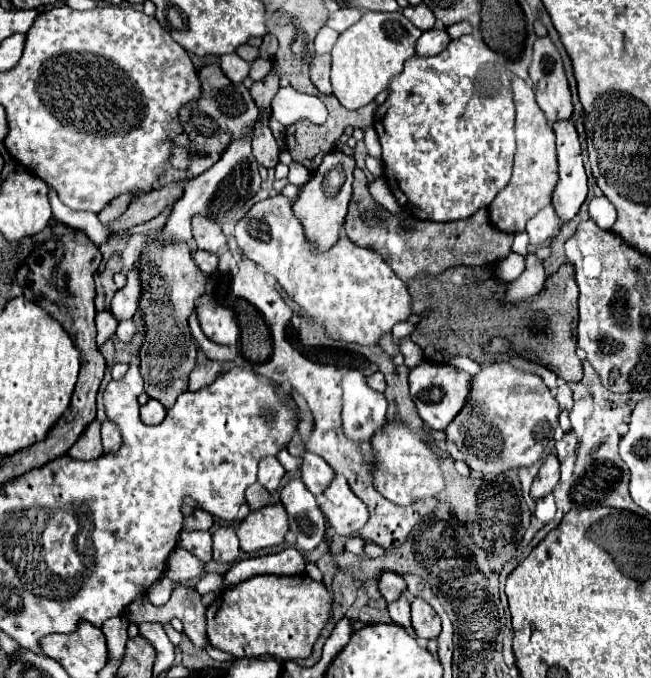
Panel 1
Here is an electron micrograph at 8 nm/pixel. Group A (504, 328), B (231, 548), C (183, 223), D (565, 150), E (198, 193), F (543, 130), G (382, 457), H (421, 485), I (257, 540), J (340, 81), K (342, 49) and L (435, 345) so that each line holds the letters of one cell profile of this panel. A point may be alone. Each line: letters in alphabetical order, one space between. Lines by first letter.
A L
B
C E
D
F
G H
I
J K

